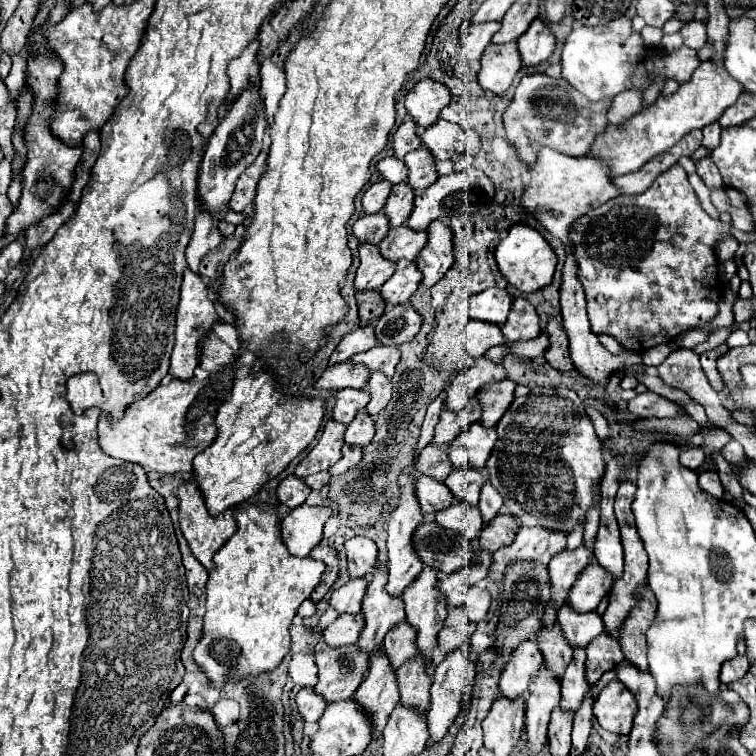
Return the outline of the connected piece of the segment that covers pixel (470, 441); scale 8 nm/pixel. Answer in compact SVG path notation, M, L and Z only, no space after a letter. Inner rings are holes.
M481 423L469 425L451 443L448 452L454 469L470 468L475 471L485 469L485 463L495 447L497 431L485 429Z

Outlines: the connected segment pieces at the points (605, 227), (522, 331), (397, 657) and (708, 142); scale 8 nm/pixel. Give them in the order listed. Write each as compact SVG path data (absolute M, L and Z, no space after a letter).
M673 165L671 169L667 169L665 173L659 175L659 179L641 195L621 195L621 197L615 197L607 203L603 203L601 207L589 211L587 215L583 215L581 219L575 221L573 229L571 229L571 239L575 243L575 257L577 257L577 265L579 265L579 271L577 271L577 277L583 285L583 291L585 291L585 297L587 297L587 315L589 315L589 321L591 321L591 329L595 335L611 335L615 337L623 347L627 347L629 351L643 351L647 349L645 345L645 337L651 337L651 345L657 343L657 339L665 337L665 341L669 339L675 339L679 337L681 333L685 331L691 331L691 329L701 329L701 327L707 327L711 325L711 321L717 317L717 303L719 303L719 297L723 293L723 285L717 277L717 253L715 253L715 245L729 235L729 229L731 225L729 223L723 223L723 221L713 221L699 205L699 199L693 191L693 187L689 185L689 179L687 179L687 173L681 165Z
M515 297L509 317L501 325L501 331L507 341L527 341L527 339L539 337L541 325L539 325L539 315L535 307L527 299Z
M399 623L393 631L389 631L389 635L385 635L383 647L385 647L385 655L389 663L393 665L393 671L397 671L401 663L413 659L417 653L415 629L409 623Z
M715 121L713 125L707 125L705 129L703 129L703 145L711 151L711 149L715 149L717 147L717 143L719 143L719 139L721 139L721 127L719 127L719 121Z

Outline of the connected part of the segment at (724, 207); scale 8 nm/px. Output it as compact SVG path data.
M717 187L717 189L711 189L711 201L715 205L717 211L729 211L733 209L727 195L725 195L725 187Z

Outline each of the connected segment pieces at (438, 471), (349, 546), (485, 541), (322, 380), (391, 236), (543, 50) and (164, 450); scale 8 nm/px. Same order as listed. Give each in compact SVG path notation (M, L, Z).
M427 445L425 449L421 449L421 453L415 459L415 467L423 475L429 475L437 481L445 481L451 473L451 463L447 459L445 447L441 445Z
M353 537L345 541L347 573L351 579L371 575L377 565L377 545L367 537Z
M497 515L481 531L481 535L479 535L479 547L483 551L489 551L489 553L495 553L497 549L507 547L509 543L513 543L519 525L521 525L519 519L513 517L513 515Z
M339 363L323 371L323 375L315 383L315 389L329 389L329 391L341 391L347 387L363 389L367 381L369 381L367 367L353 365L353 363Z
M401 225L401 227L389 229L387 237L379 243L379 251L389 261L397 261L397 259L413 261L425 243L427 243L425 231L413 231Z
M535 19L529 29L517 39L517 43L525 67L541 65L555 51L555 35L541 19Z
M173 379L169 385L159 385L153 389L147 397L133 401L123 417L113 419L109 413L101 413L99 423L99 447L107 455L131 461L141 465L145 471L159 471L159 473L189 473L193 457L211 445L217 433L215 429L215 413L217 407L209 407L209 413L205 415L205 421L195 423L193 437L187 437L185 433L185 415L189 411L189 405L195 401L197 393L205 387L205 381L179 381Z

